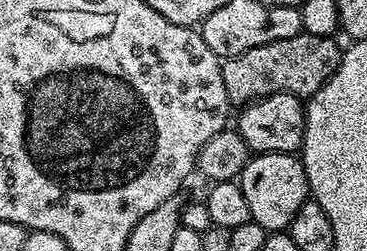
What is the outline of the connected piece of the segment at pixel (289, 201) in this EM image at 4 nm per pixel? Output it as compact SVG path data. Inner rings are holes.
M258 153L249 156L246 167L239 178L242 195L250 206L251 224L268 233L287 230L288 225L298 215L298 207L309 200L308 180L299 156L291 153Z

